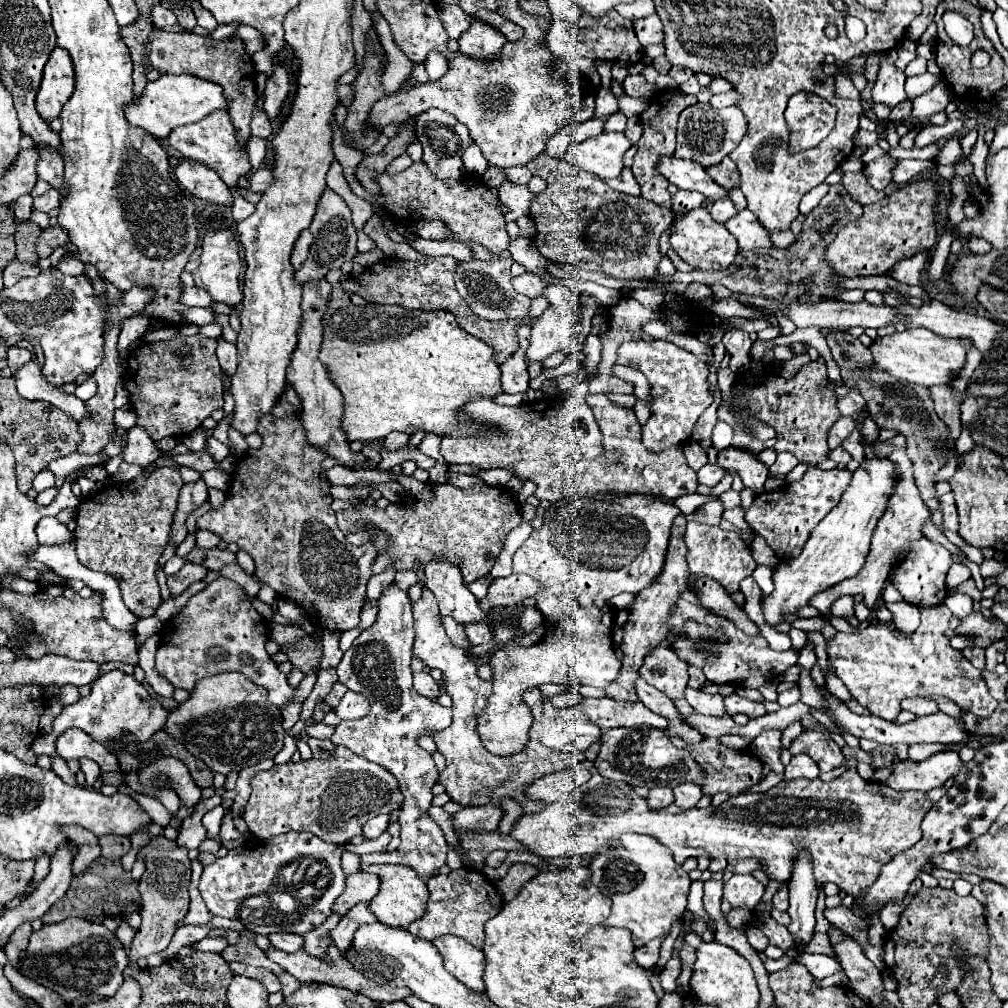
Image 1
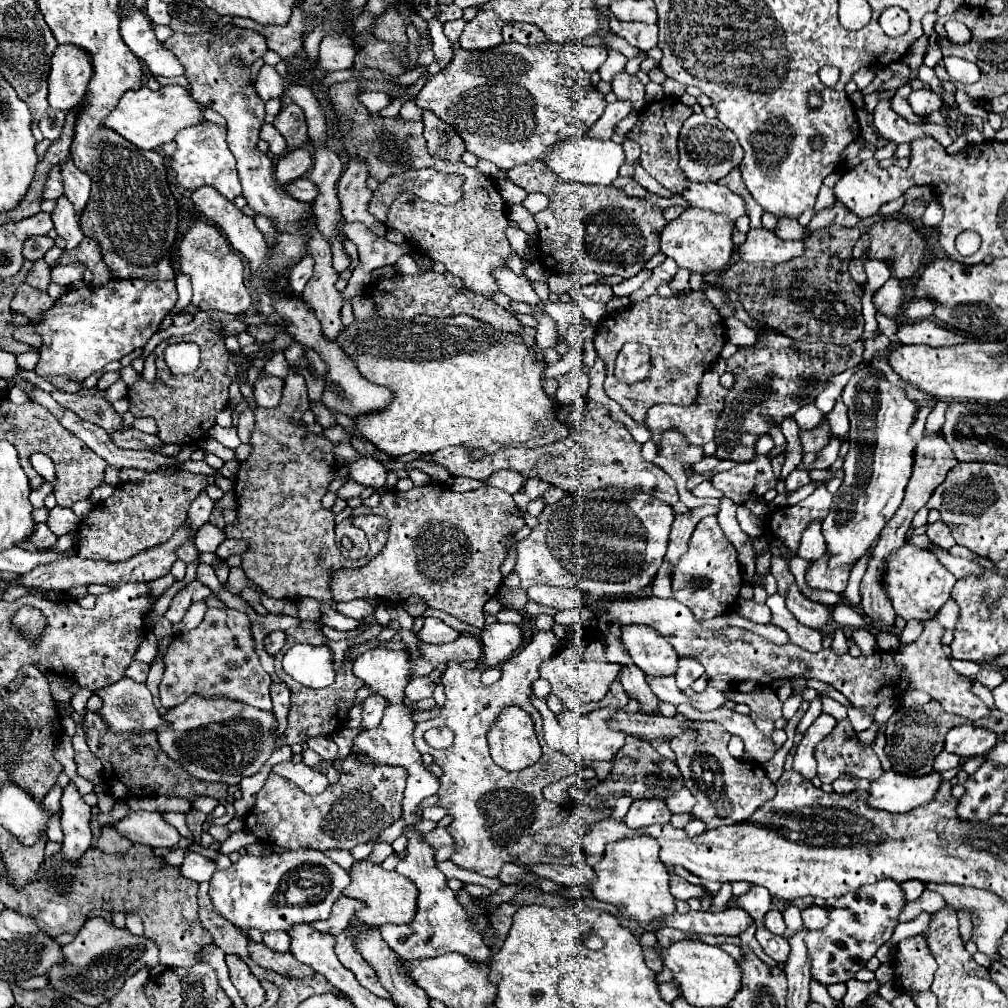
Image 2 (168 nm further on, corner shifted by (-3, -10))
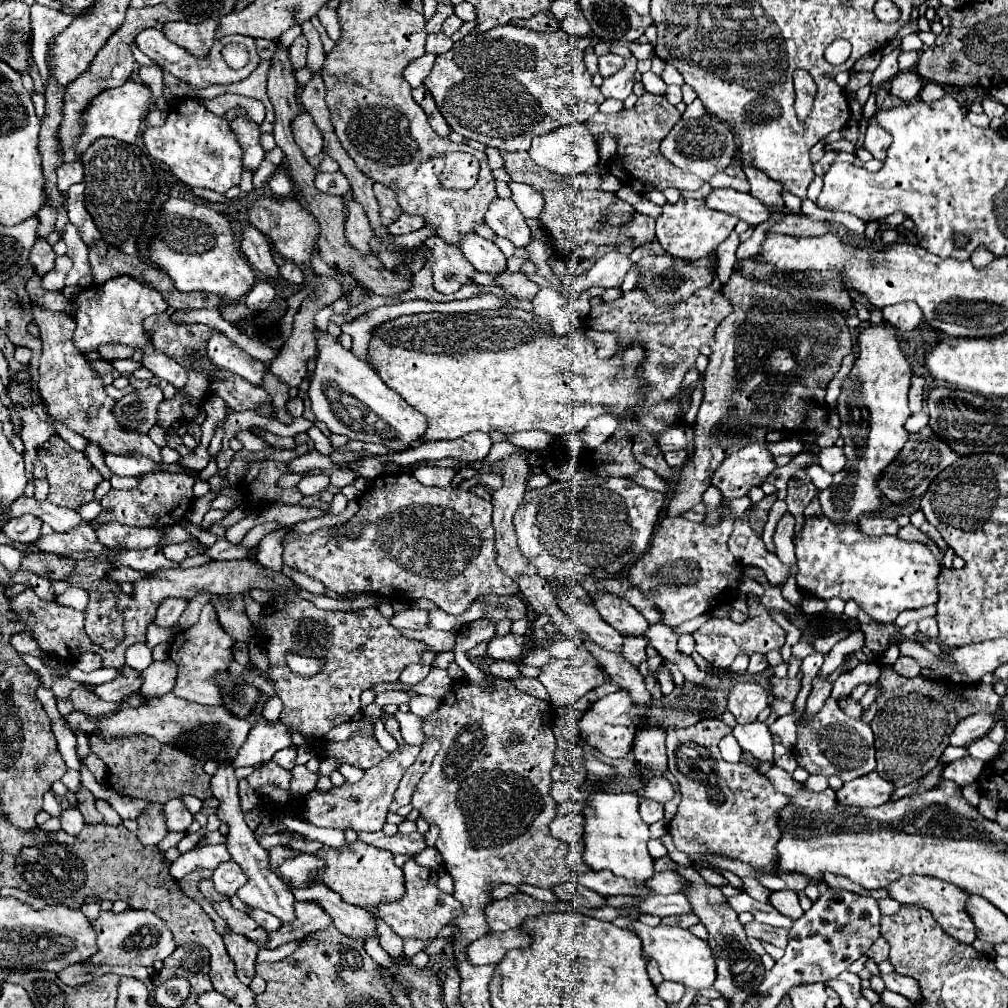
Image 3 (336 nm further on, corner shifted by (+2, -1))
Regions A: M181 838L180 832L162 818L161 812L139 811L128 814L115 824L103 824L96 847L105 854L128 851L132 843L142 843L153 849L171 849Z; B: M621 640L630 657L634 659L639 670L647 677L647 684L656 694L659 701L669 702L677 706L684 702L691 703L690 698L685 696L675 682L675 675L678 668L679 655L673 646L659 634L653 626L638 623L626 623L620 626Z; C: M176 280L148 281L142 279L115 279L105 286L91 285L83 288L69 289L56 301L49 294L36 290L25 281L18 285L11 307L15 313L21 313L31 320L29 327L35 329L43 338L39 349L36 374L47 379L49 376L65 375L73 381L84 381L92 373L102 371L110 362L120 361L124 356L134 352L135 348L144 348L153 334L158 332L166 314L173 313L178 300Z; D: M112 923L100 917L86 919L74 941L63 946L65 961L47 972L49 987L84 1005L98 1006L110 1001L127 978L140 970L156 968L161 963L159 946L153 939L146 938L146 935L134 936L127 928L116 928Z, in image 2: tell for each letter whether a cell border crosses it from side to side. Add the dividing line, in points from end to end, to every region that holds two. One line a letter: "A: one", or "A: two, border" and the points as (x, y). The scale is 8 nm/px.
A: two, border (113, 824), (118, 831), (132, 842)
B: two, border (674, 675), (667, 674), (658, 677), (647, 677)
C: two, border (55, 301), (39, 320), (31, 323)
D: one

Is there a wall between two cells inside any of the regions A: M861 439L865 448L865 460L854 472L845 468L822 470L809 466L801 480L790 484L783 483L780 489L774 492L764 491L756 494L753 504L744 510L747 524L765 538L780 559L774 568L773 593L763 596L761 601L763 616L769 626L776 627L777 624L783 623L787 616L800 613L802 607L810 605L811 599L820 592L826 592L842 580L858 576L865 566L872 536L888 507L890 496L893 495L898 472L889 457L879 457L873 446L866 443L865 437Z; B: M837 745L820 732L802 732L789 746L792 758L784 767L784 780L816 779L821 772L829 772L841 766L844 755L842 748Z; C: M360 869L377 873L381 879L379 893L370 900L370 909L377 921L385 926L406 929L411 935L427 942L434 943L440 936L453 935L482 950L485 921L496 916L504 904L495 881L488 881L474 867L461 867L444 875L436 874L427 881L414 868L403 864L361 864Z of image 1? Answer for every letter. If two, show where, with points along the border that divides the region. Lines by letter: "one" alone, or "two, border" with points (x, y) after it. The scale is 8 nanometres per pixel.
A: two, border (853, 472), (850, 482), (839, 502), (810, 533), (802, 550), (792, 559), (780, 561)
B: two, border (792, 757), (798, 753), (805, 753), (821, 771)
C: two, border (426, 881), (425, 884), (429, 893), (427, 909), (421, 917), (412, 921), (405, 928)

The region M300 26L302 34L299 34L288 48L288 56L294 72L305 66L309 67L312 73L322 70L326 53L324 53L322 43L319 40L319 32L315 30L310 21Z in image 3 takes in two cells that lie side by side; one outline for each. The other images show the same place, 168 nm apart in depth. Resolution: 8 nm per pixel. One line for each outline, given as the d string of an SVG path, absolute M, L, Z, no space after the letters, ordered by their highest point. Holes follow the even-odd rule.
M307 21L300 26L302 35L305 36L308 41L306 66L309 67L310 72L312 73L322 70L326 53L324 53L322 43L319 40L319 32L315 30L315 27L313 27L313 24L310 21Z
M302 34L298 35L293 44L288 48L288 56L291 60L294 72L306 66L308 55L308 41Z

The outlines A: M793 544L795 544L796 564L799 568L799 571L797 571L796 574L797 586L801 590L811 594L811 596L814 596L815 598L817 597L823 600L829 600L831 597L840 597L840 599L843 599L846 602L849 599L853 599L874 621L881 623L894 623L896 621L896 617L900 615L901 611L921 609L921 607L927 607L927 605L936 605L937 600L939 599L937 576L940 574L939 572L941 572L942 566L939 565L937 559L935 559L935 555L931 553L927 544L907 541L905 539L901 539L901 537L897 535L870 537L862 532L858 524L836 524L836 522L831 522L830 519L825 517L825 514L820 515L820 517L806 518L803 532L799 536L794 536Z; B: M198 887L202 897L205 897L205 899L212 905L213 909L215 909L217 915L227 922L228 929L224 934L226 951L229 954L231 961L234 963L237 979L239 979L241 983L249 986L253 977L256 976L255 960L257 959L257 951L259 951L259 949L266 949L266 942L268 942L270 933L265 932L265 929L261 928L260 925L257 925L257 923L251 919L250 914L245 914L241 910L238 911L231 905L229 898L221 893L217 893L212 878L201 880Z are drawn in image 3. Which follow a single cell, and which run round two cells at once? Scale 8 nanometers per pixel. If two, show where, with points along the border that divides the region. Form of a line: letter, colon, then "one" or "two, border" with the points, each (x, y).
A: one
B: two, border (227, 929), (247, 937), (259, 948)

